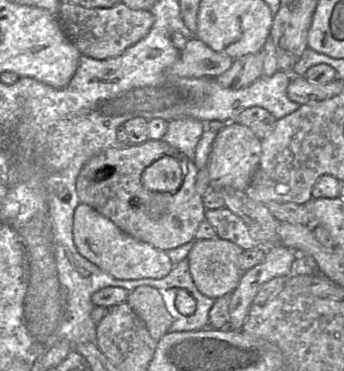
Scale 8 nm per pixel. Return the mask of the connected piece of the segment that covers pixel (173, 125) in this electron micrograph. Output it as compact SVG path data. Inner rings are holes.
M176 118L168 121L167 131L162 139L193 160L196 145L205 129L206 124L200 120Z

